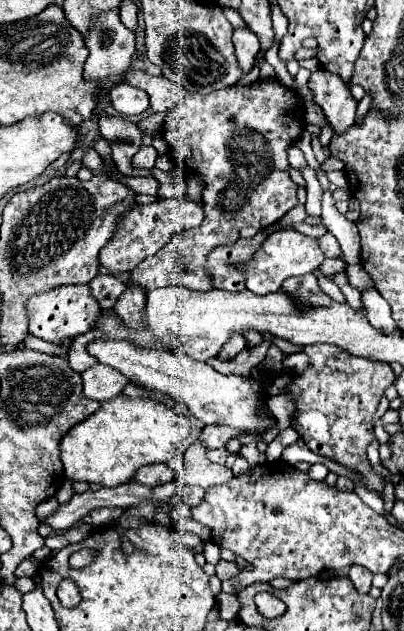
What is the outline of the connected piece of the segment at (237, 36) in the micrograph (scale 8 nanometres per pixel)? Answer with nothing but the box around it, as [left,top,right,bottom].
[233,27,259,73]

